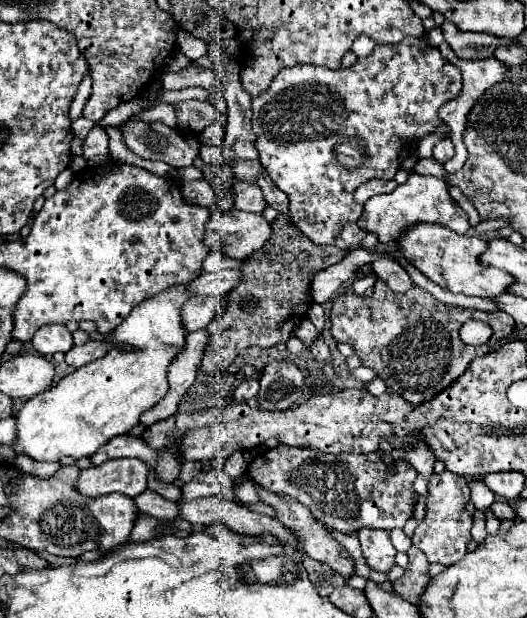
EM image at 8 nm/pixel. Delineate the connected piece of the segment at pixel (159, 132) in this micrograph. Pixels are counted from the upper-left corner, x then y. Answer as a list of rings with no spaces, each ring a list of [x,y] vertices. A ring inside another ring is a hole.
[[[124,121],[118,131],[126,147],[142,159],[164,161],[172,167],[188,167],[198,155],[200,141],[186,137],[180,131],[160,121]]]

